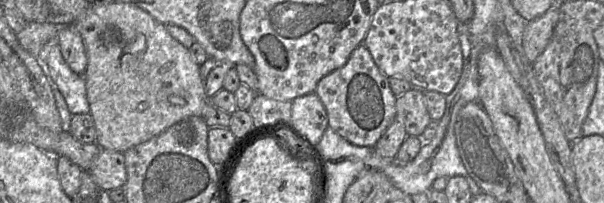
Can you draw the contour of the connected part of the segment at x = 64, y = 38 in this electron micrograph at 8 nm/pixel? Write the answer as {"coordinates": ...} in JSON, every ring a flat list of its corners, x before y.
{"coordinates":[[74,25,61,27,58,44,70,69,78,75,83,75,87,66,87,54,83,39]]}

